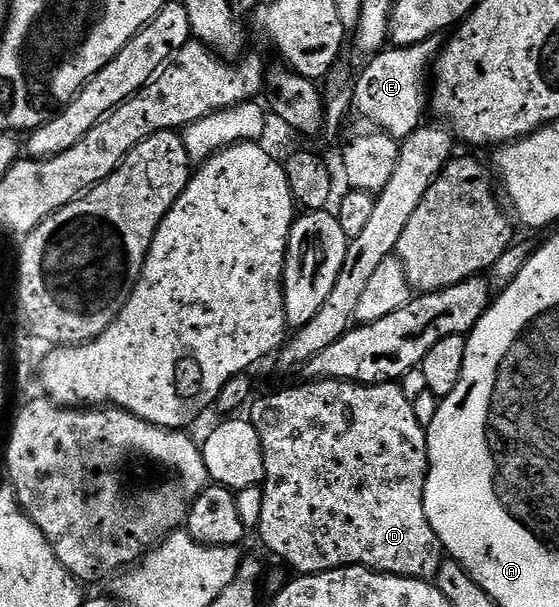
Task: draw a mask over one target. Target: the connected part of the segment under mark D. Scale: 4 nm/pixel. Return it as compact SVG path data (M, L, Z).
M335 378L306 380L303 386L290 386L287 390L278 390L267 398L255 401L249 407L249 421L253 422L260 436L262 455L264 456L264 508L260 512L260 520L256 533L262 542L278 558L283 558L299 575L319 574L325 570L340 570L344 566L366 566L384 574L399 574L405 578L437 579L438 569L444 561L442 542L436 536L432 524L428 524L428 516L424 512L424 488L426 472L430 468L430 458L426 455L426 431L413 411L411 395L401 390L398 382L377 382L375 386L363 386L361 382L341 382Z

